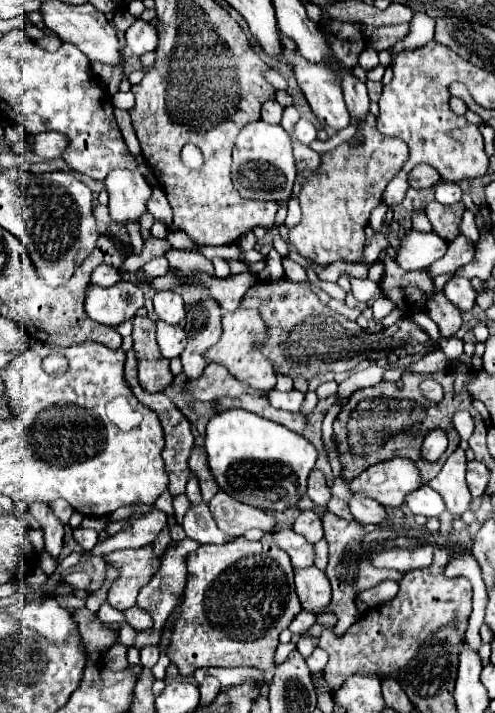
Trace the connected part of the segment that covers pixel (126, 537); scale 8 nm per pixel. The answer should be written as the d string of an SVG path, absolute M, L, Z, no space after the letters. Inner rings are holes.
M151 504L147 514L131 518L129 526L125 526L121 532L109 536L103 544L97 544L93 548L93 554L103 556L107 552L121 550L121 548L141 548L141 546L147 546L147 544L155 542L157 534L165 528L165 524L167 524L165 512L157 510L155 504Z

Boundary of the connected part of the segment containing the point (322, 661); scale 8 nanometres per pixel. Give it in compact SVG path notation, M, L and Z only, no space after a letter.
M316 647L311 656L306 659L306 664L310 672L321 672L324 670L328 660L328 654L323 649Z

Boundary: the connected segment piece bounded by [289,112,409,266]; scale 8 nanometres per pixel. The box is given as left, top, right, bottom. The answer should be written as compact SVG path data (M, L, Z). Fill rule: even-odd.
M369 112L361 122L361 142L349 140L331 152L321 154L319 174L309 178L301 190L301 222L289 230L289 244L307 260L327 266L337 260L359 262L365 250L365 226L369 214L381 204L387 182L401 170L409 158L405 142L387 138L375 128L375 116Z

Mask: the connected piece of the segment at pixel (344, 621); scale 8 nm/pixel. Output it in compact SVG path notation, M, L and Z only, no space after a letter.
M333 512L323 514L323 528L325 528L325 540L329 544L329 564L325 568L325 576L331 582L333 588L333 598L329 602L329 606L321 612L321 614L335 614L337 616L337 626L333 628L335 634L343 634L351 624L355 624L359 620L359 612L355 610L355 600L359 592L365 592L377 584L381 584L383 580L395 580L401 582L403 574L399 570L381 570L375 568L369 558L365 558L365 552L361 548L361 538L367 534L365 526L361 526L359 522L353 520L345 520L335 516Z

